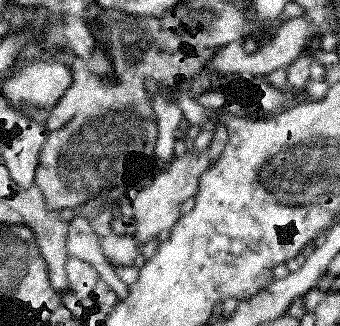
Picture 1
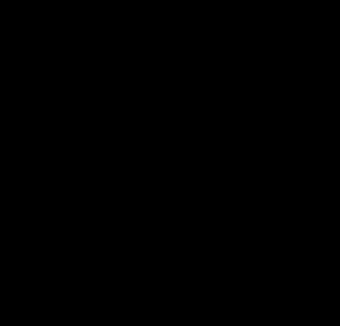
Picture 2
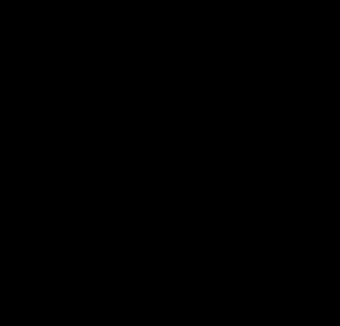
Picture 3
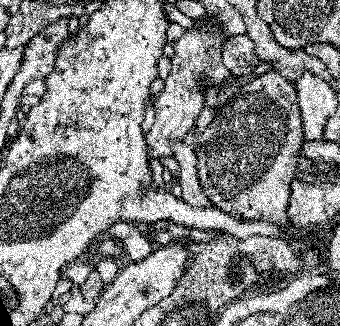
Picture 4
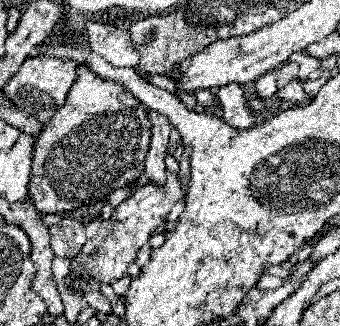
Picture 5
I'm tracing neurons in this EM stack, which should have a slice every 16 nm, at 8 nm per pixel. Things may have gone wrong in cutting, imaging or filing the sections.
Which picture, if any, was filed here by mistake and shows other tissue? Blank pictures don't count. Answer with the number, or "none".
none

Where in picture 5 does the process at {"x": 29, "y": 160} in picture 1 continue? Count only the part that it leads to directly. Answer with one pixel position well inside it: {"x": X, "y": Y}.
{"x": 10, "y": 175}

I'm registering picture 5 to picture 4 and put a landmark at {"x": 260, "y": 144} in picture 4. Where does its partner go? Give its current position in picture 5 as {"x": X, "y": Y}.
{"x": 79, "y": 149}

